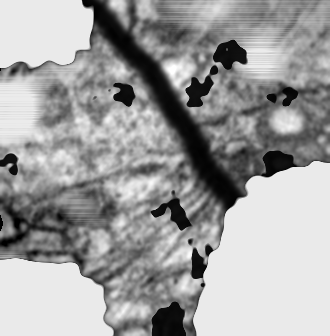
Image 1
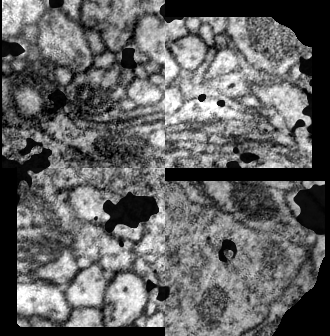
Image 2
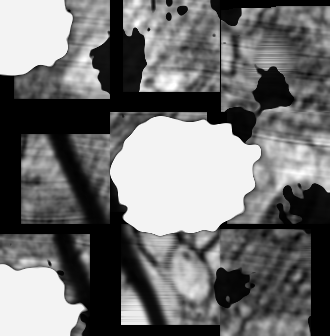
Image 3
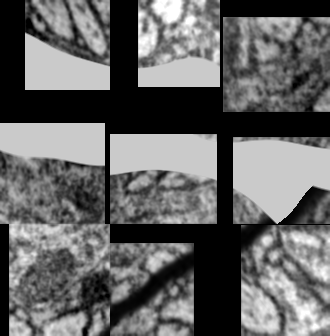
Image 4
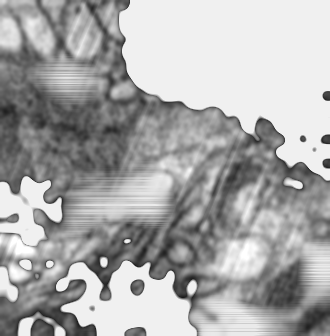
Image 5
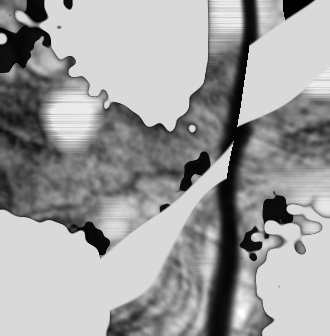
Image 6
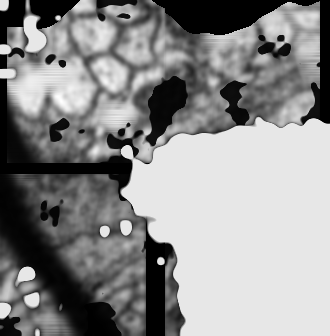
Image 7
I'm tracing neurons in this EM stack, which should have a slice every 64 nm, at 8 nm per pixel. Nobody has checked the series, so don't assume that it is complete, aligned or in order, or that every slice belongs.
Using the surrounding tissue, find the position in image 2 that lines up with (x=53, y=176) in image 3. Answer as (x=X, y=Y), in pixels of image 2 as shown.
(x=237, y=293)

